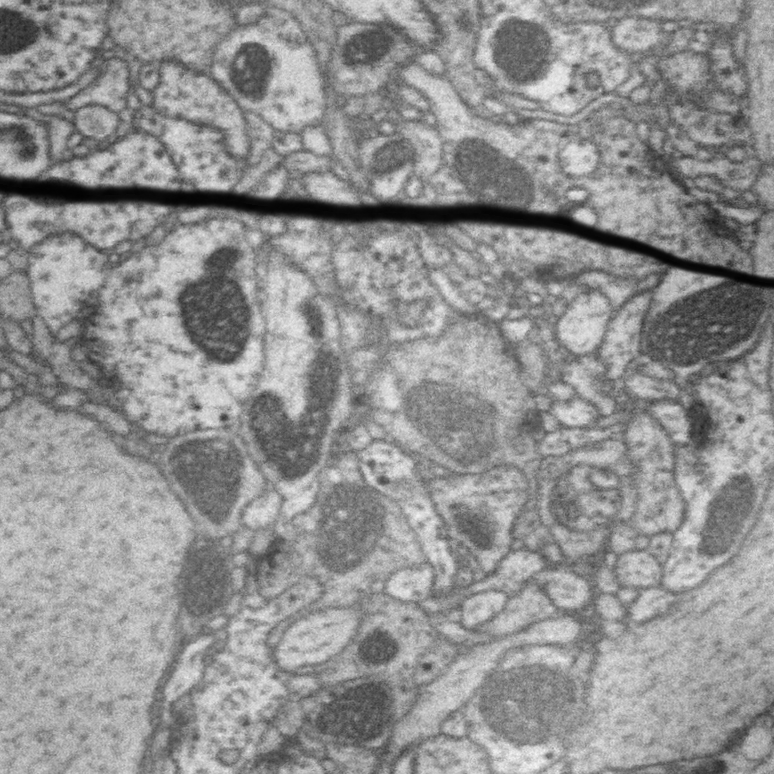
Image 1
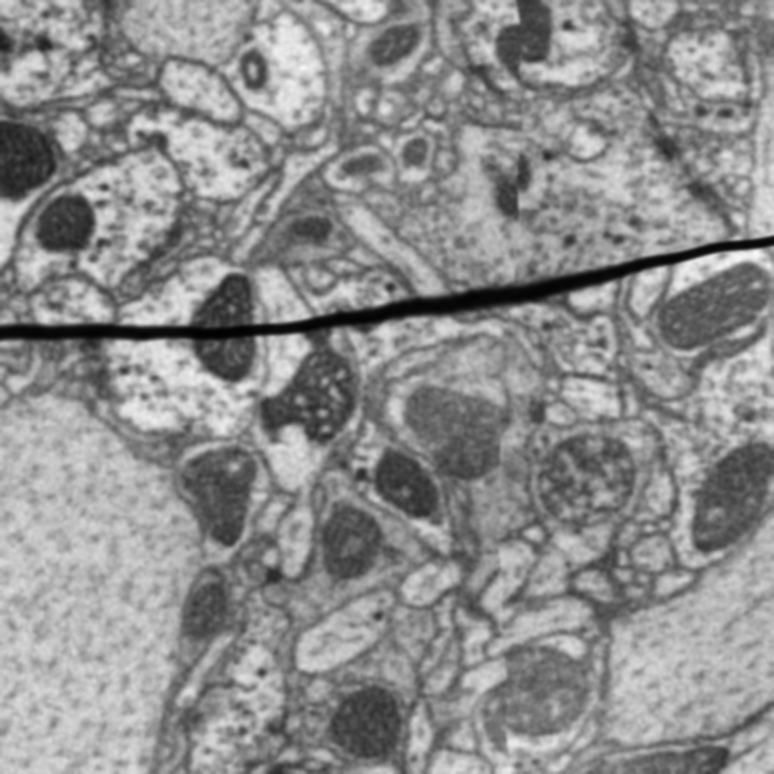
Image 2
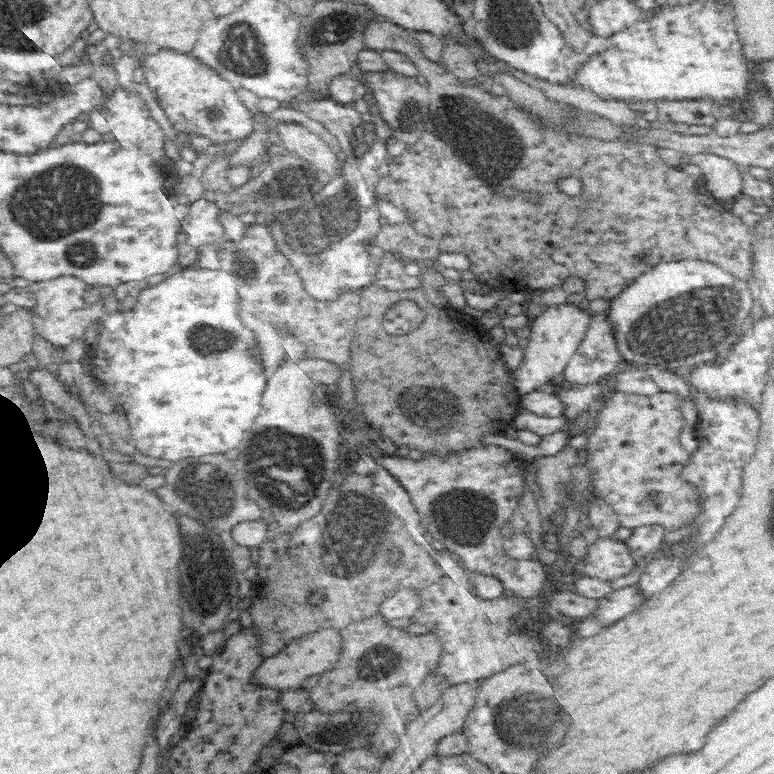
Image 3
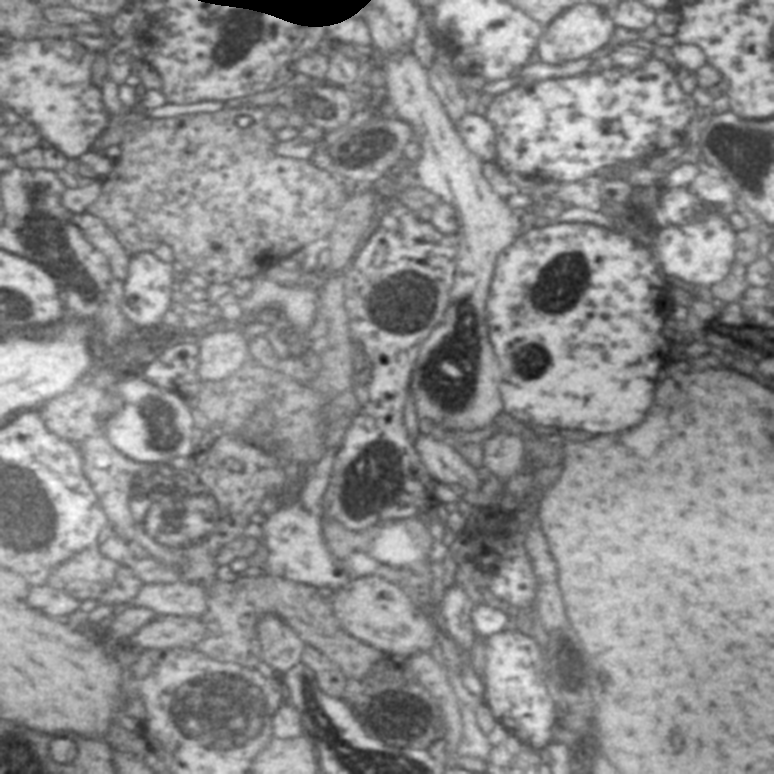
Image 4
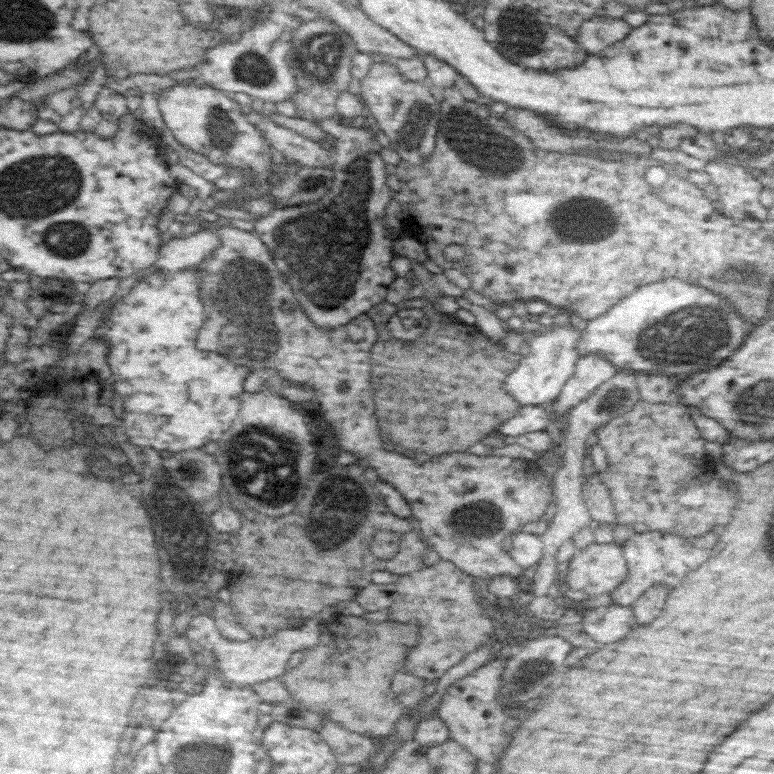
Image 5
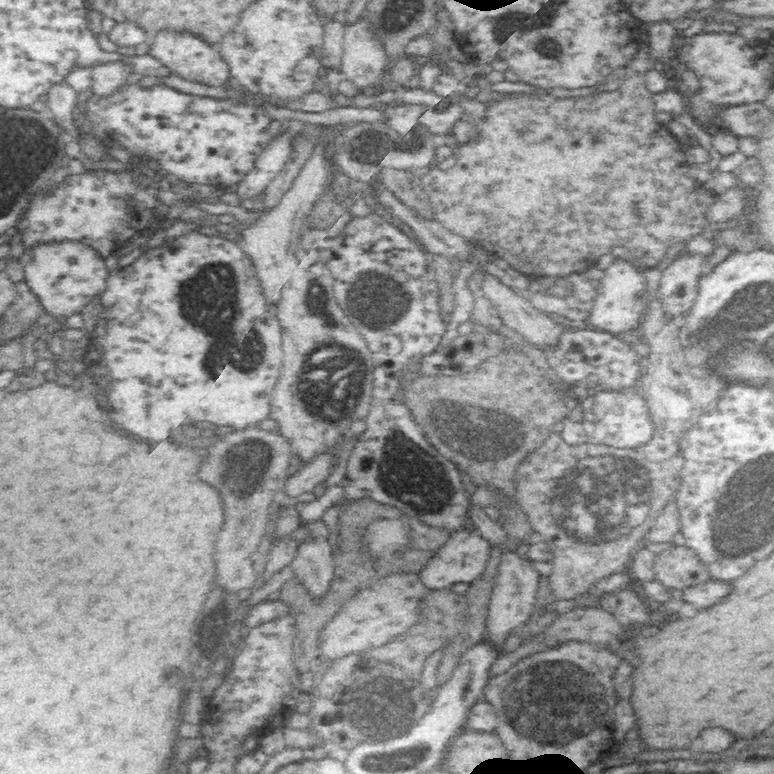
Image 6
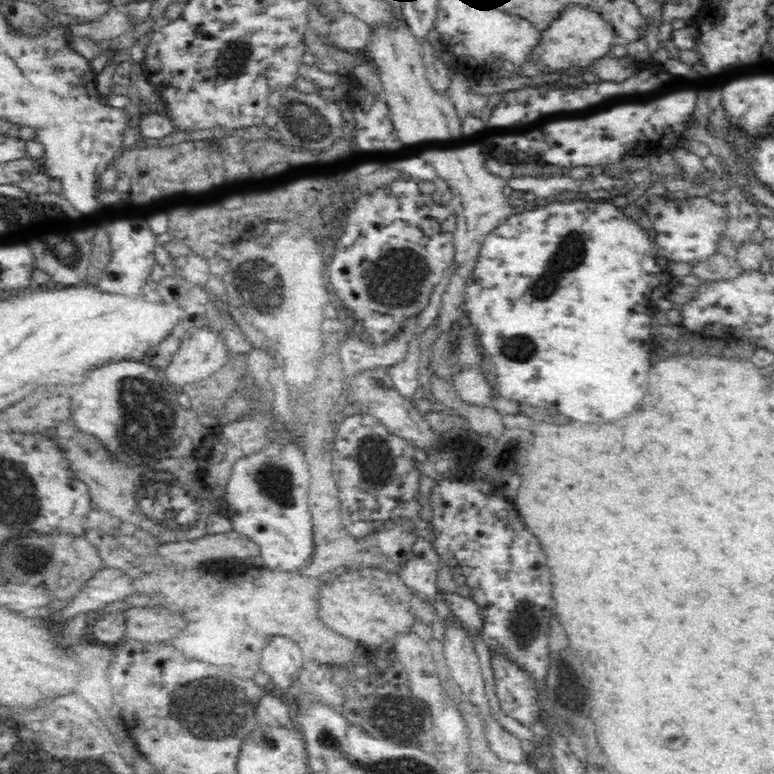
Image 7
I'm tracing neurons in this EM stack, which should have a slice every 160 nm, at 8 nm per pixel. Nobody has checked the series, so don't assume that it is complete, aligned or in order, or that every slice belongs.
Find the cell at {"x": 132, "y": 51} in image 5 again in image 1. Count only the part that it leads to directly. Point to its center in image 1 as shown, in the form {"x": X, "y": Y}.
{"x": 150, "y": 19}

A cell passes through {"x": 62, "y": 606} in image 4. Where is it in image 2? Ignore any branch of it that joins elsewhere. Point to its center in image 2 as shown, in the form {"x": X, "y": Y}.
{"x": 666, "y": 585}

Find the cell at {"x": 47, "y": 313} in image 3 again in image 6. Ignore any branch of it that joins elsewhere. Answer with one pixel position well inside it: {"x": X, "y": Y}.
{"x": 66, "y": 274}

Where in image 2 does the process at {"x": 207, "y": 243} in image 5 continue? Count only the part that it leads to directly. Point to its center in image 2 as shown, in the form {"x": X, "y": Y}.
{"x": 244, "y": 215}

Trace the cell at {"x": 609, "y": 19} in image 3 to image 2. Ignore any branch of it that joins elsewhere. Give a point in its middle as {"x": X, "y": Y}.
{"x": 651, "y": 11}

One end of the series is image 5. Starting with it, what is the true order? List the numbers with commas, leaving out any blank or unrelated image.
5, 3, 1, 2, 6, 4, 7

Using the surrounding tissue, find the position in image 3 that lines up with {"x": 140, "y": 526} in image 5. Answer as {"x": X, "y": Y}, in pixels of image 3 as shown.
{"x": 150, "y": 538}

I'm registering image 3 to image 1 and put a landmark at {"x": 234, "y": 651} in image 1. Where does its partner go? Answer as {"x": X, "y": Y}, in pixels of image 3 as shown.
{"x": 243, "y": 667}

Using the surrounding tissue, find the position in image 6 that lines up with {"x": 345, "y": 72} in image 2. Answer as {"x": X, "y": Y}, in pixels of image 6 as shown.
{"x": 336, "y": 55}

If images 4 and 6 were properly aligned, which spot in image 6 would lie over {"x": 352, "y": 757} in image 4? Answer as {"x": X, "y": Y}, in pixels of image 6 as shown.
{"x": 429, "y": 749}

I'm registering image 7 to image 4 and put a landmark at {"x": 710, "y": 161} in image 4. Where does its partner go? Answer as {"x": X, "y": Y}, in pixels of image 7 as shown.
{"x": 706, "y": 143}

